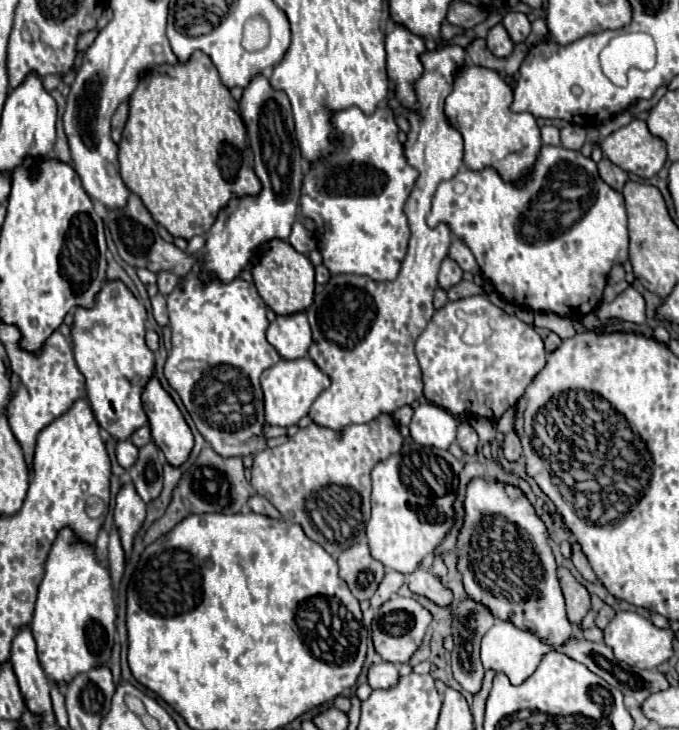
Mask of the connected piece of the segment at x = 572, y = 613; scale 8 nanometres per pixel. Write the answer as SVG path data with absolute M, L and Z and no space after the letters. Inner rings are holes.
M559 568L557 570L557 578L561 582L563 588L563 596L565 596L565 608L567 608L567 618L571 624L579 626L583 616L589 612L591 608L591 600L589 600L589 592L583 584L579 584L571 572L567 568Z

